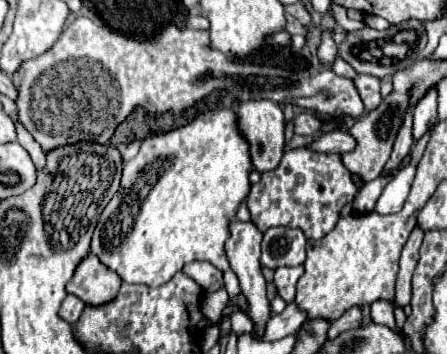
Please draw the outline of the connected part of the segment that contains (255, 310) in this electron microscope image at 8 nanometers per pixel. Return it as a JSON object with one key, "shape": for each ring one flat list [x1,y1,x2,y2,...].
{"shape":[[232,218,228,224,230,240,226,240,226,256,230,262,232,272,240,280,240,288,248,298,250,304,250,316,254,318,254,328,256,332,264,330,264,322,270,318,270,304,266,300,266,280,260,272,260,242,262,242,262,232,256,228,254,222,240,222,238,218]]}

